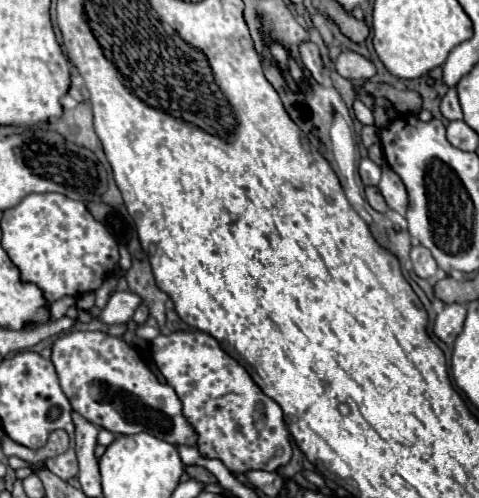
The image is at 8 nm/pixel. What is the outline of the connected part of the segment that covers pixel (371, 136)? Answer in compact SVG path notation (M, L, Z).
M364 126L362 128L362 134L360 134L360 140L366 148L370 148L372 144L380 144L380 138L378 138L378 128L376 126Z

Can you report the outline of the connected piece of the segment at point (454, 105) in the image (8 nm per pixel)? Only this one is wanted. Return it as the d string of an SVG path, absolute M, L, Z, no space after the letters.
M450 88L446 92L446 96L442 98L440 102L440 112L444 118L448 120L460 120L462 118L462 110L460 110L460 102L458 102L458 96L456 96L456 90Z

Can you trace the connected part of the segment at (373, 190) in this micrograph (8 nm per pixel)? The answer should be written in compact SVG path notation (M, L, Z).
M366 186L366 200L374 210L378 210L382 214L388 212L388 206L386 206L386 202L384 202L384 198L376 186Z

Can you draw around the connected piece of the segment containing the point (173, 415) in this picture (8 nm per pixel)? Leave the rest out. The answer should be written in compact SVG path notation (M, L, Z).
M106 332L64 334L52 346L52 362L66 398L88 422L116 436L146 432L170 444L196 446L196 434L182 416L182 402L174 388L160 384L138 352L122 338Z

